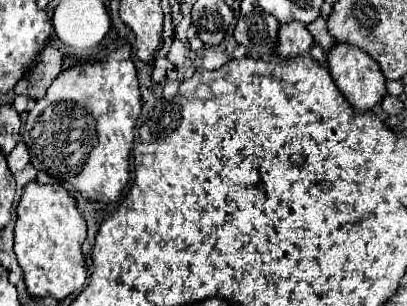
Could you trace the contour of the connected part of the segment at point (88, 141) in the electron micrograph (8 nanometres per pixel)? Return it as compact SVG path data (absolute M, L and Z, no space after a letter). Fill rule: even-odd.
M132 47L110 53L104 61L84 63L62 71L54 83L48 87L46 95L38 99L24 123L24 143L28 145L32 165L38 171L46 171L60 183L74 187L90 201L116 203L122 189L130 179L130 151L134 143L134 125L140 117L142 97L138 89L136 69L132 63Z

